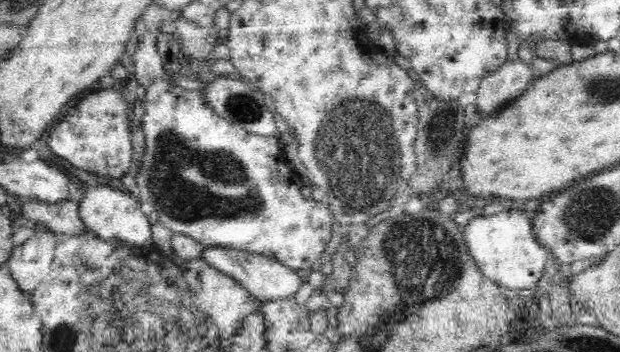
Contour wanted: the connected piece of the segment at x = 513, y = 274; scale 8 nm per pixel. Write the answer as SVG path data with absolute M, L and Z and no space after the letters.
M504 209L492 216L477 215L465 227L467 243L471 255L482 267L489 279L494 279L504 289L533 289L539 278L544 274L543 269L547 261L548 248L539 243L534 232L531 210L523 213L525 209Z

